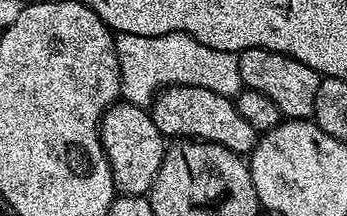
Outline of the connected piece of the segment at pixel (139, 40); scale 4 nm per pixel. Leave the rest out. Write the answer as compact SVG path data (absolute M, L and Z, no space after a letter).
M178 31L155 37L118 34L116 41L121 74L120 98L136 107L148 108L163 87L195 85L230 97L236 97L243 89L237 55L211 49L190 35Z

